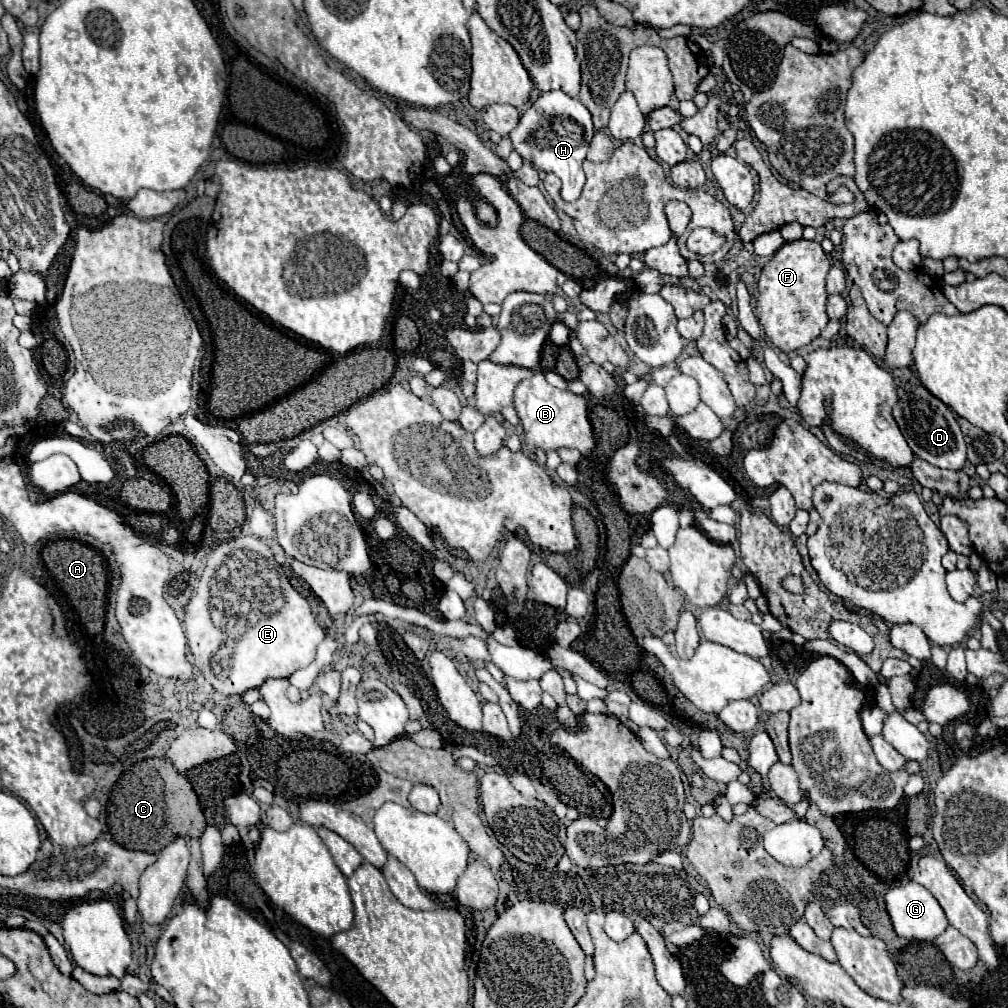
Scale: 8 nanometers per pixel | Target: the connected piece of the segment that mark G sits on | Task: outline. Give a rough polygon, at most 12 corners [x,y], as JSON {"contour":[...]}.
{"contour":[[916,882],[886,892],[896,934],[930,942],[948,926],[938,900]]}

